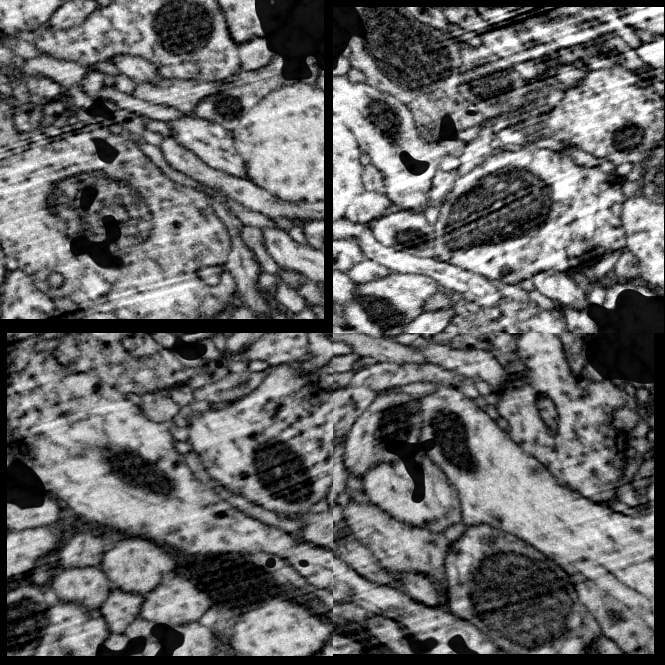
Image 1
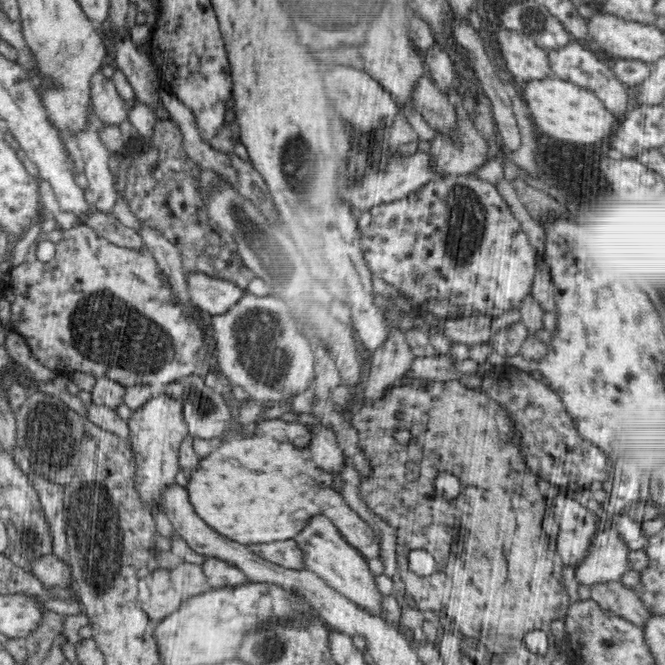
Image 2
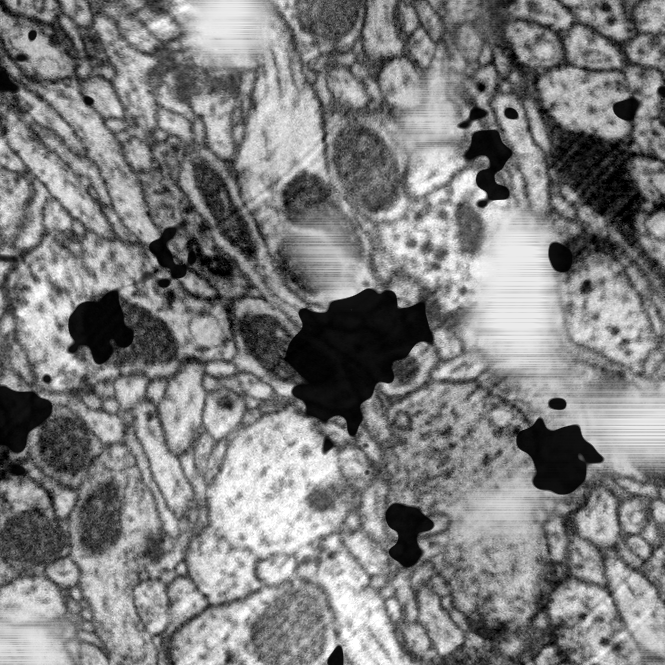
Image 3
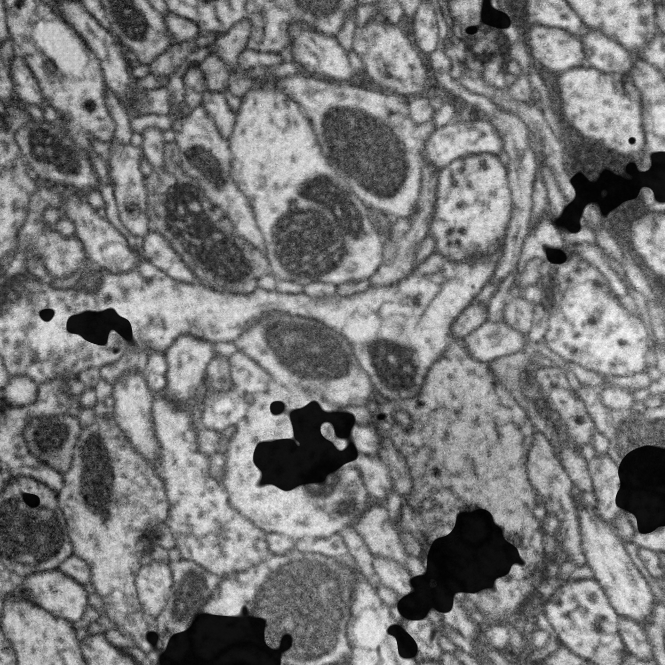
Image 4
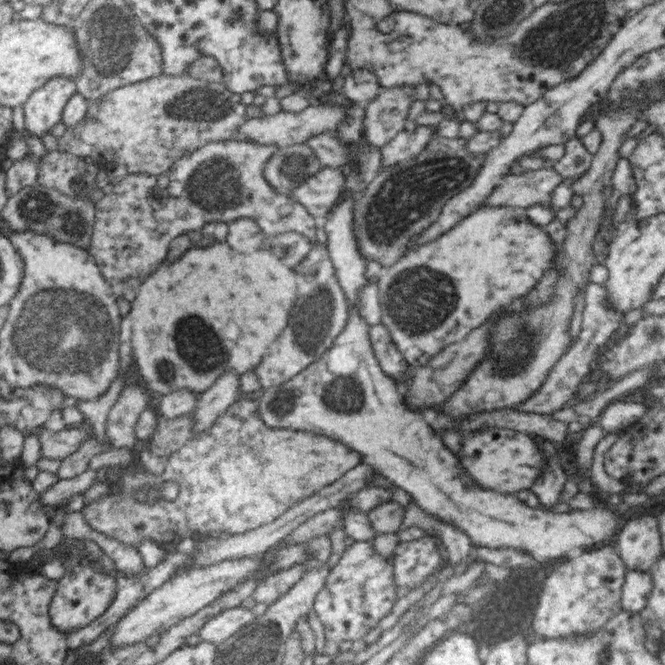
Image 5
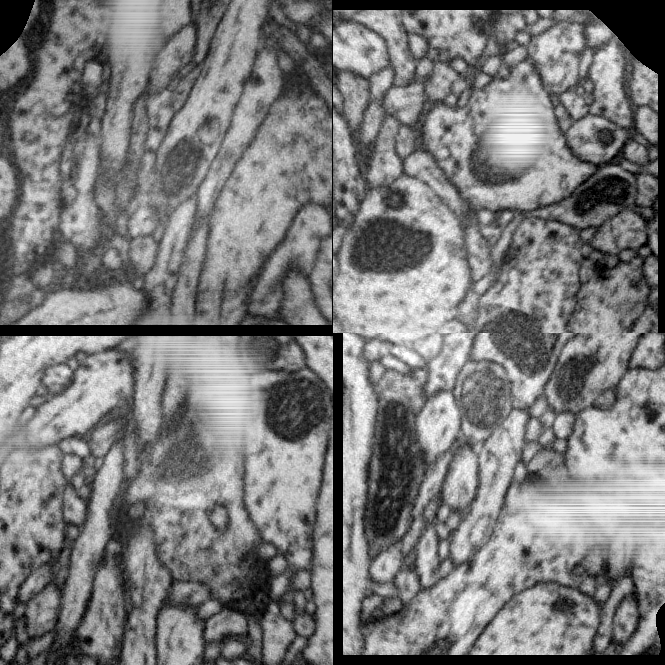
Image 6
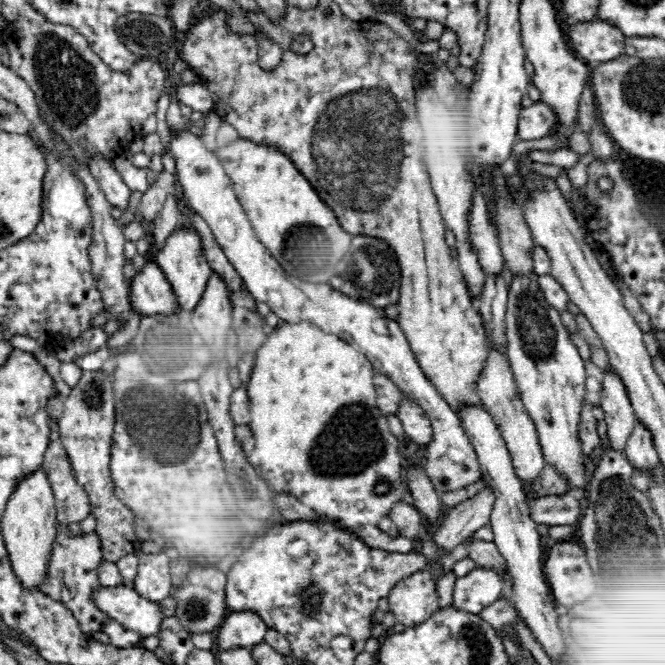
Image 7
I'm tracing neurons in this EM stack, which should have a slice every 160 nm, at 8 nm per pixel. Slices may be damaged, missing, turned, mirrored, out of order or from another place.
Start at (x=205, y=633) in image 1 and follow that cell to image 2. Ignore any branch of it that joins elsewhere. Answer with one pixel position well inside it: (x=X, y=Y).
(x=647, y=127)

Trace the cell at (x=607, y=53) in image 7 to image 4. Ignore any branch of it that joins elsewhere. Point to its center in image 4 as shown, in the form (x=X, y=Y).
(x=555, y=49)

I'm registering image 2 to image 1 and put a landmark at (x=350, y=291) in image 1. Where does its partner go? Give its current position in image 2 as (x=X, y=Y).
(x=273, y=386)

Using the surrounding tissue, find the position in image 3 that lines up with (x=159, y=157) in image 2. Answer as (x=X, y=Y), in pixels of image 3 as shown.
(x=154, y=158)

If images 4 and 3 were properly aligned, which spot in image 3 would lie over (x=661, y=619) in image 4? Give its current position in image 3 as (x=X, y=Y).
(x=664, y=619)

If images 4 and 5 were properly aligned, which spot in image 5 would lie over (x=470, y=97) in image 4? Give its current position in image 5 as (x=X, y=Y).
(x=580, y=448)

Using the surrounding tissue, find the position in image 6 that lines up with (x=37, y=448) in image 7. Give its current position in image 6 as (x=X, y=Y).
(x=638, y=393)

